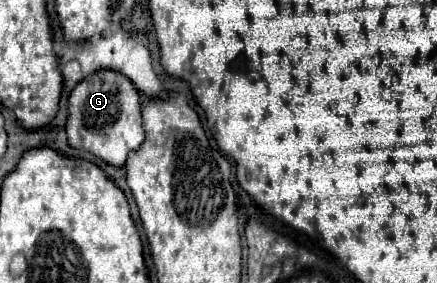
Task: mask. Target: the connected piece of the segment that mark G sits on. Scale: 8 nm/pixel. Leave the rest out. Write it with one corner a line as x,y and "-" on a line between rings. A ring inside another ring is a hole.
108,70
94,72
82,80
68,98
66,132
70,146
88,150
112,166
122,166
128,152
144,142
140,104
142,98
126,76

